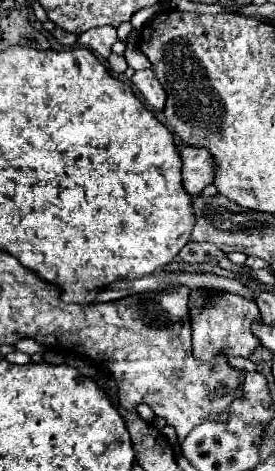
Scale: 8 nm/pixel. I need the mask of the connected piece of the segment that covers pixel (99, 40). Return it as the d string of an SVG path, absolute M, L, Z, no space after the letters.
M93 27L91 31L85 31L83 35L79 35L77 45L79 47L87 47L89 51L107 57L111 53L111 45L119 41L117 39L117 31L113 27Z

